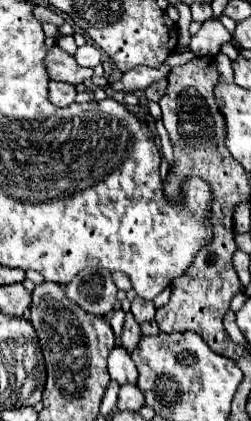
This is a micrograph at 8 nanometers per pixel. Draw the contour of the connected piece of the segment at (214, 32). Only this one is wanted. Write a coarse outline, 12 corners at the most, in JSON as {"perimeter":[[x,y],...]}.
{"perimeter":[[207,20],[189,48],[197,56],[217,56],[233,36],[219,20]]}

